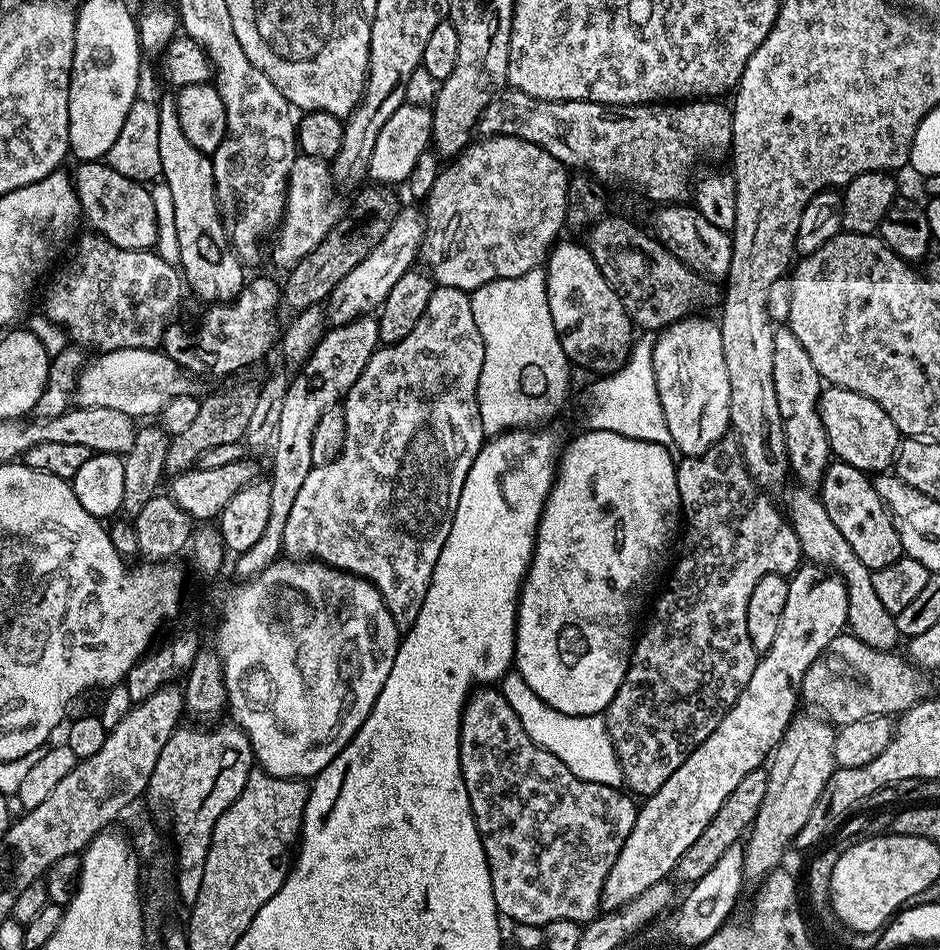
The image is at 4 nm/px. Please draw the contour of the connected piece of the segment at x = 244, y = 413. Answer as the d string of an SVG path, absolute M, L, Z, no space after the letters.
M232 384L221 392L212 392L203 397L195 415L186 430L171 437L169 450L166 454L165 473L185 472L188 468L197 467L197 462L206 450L214 446L229 445L243 441L246 426L250 426L250 417L254 414L254 405L258 403L259 387L252 384Z

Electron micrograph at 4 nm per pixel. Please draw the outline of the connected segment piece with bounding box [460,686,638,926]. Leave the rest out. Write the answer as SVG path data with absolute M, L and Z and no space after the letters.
M484 686L473 691L467 704L464 705L463 712L460 713L460 765L462 766L462 778L466 782L466 794L470 798L470 806L474 814L474 822L478 826L478 834L482 838L482 846L488 859L496 911L501 917L508 919L509 916L510 919L517 920L520 924L537 924L537 926L549 924L558 918L570 918L583 926L589 920L595 920L601 915L600 895L606 886L606 876L610 874L610 868L614 866L626 838L630 838L630 830L634 830L638 811L637 801L627 791L611 788L598 782L586 782L570 770L566 770L563 762L554 758L550 750L535 744L530 734L526 734L524 721L521 720L520 714L514 710L514 706L510 706L503 691L492 686Z

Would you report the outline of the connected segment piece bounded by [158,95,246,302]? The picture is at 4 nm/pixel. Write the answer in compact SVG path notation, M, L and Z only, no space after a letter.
M171 95L159 98L158 105L160 176L174 198L174 223L181 250L178 268L183 283L192 287L193 297L205 302L231 302L244 289L246 275L220 217L211 155L186 142Z

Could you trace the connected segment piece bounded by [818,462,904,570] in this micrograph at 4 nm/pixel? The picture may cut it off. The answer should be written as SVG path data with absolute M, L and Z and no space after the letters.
M829 463L826 474L818 485L818 495L826 506L826 514L830 514L834 521L834 526L838 526L838 530L846 537L846 542L850 542L850 550L854 550L854 554L858 554L860 561L868 568L875 570L890 566L890 562L904 555L898 530L894 530L892 516L882 502L869 473L849 464Z

